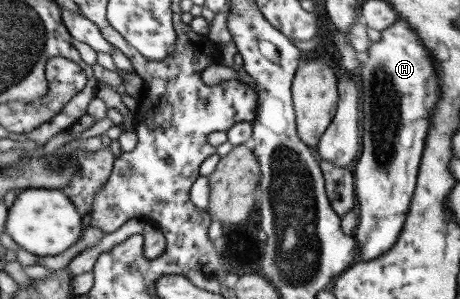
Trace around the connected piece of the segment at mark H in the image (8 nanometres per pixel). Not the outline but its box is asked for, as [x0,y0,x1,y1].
[352,17,439,261]

